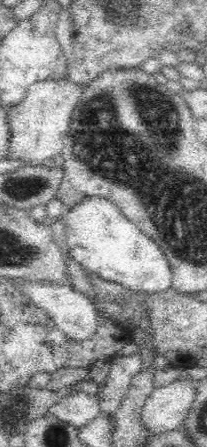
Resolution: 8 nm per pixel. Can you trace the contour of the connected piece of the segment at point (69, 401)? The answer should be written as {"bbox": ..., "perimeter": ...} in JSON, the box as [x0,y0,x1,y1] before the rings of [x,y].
{"bbox":[48,391,100,431],"perimeter":[[[71,391],[48,407],[48,414],[82,431],[86,423],[100,415],[99,399],[88,393]]]}

